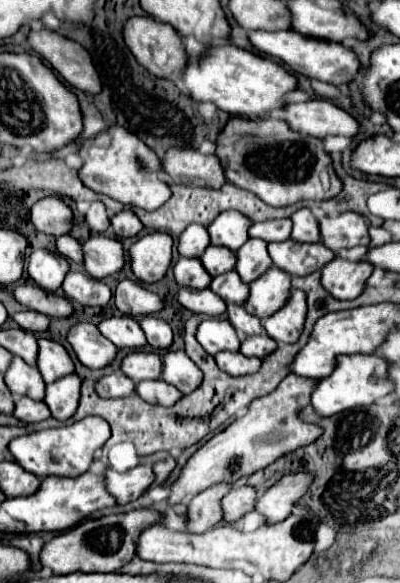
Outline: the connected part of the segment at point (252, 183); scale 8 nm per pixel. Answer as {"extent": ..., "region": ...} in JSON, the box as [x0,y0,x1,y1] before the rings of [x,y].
{"extent":[216,118,342,206],"region":[[[234,118],[216,138],[216,156],[220,158],[228,182],[252,190],[270,206],[290,206],[300,200],[330,200],[342,192],[342,180],[334,172],[332,158],[320,138],[290,130],[284,120],[242,120]]]}

